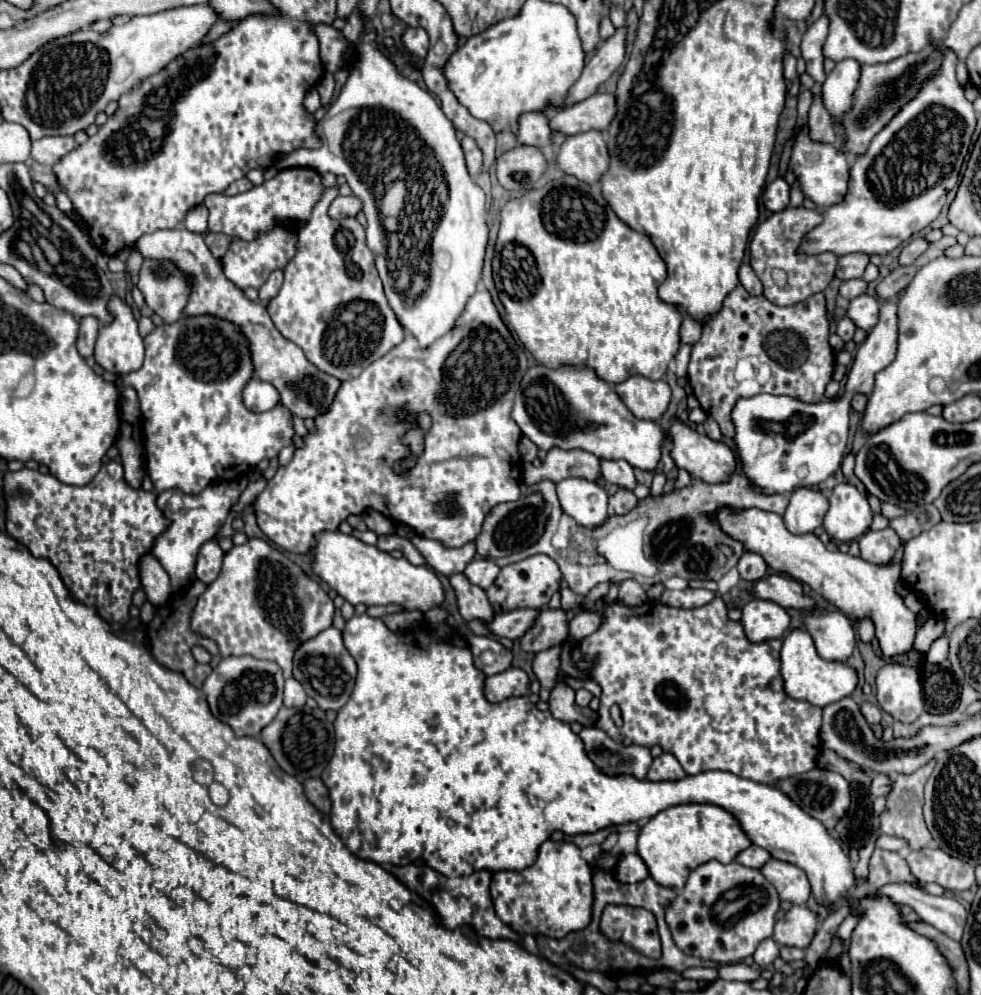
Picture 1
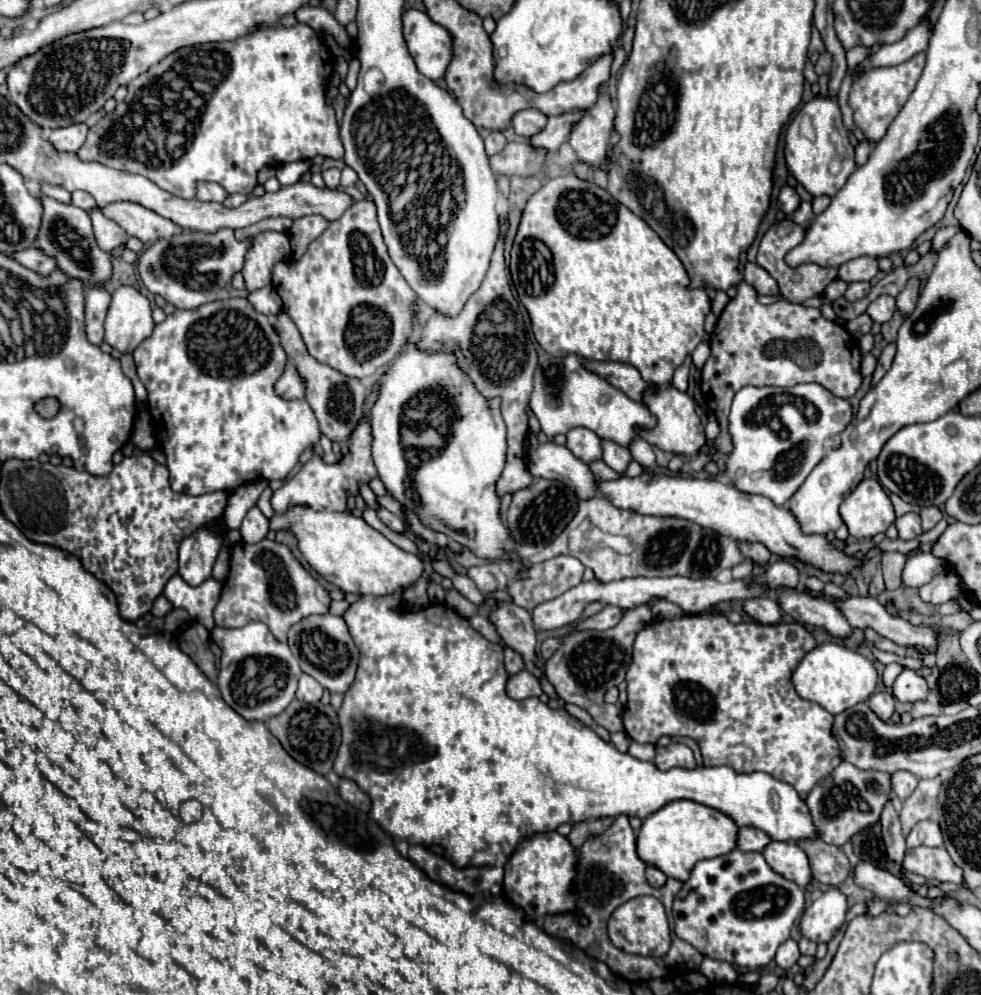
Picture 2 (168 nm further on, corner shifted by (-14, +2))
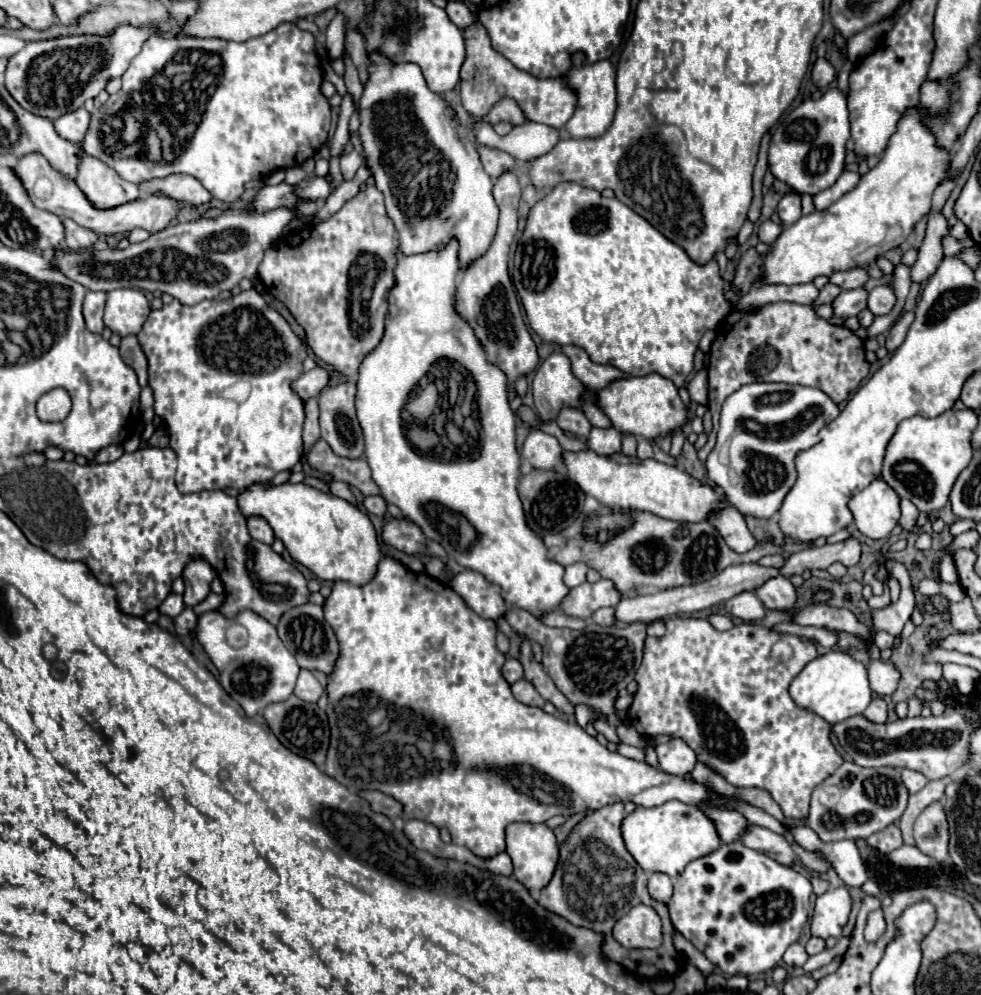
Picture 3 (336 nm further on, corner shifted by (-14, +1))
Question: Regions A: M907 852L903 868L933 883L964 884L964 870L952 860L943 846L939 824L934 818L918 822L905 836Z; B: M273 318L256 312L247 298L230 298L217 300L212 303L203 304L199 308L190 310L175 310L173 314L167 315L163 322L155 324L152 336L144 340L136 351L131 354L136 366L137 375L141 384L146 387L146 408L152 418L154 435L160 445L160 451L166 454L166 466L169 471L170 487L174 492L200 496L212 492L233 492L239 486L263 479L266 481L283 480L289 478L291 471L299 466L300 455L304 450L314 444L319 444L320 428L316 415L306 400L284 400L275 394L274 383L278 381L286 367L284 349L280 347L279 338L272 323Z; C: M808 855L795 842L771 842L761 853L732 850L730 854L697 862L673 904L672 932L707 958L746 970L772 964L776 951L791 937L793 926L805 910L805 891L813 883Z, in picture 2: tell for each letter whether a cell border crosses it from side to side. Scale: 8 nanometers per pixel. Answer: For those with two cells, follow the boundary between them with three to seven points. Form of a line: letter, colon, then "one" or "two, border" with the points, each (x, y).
A: two, border (942, 845), (919, 845), (907, 849)
B: one
C: two, border (761, 853), (765, 861), (777, 873), (795, 881), (804, 889)

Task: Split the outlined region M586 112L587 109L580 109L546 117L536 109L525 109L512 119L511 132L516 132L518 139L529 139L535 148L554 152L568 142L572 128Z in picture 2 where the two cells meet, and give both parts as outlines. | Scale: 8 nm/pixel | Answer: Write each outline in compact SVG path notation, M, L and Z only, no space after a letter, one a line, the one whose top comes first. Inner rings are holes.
M530 108L525 109L521 112L517 112L516 116L512 119L512 130L516 132L520 139L532 139L532 136L543 132L544 127L548 123L548 117L544 113L537 111L536 109Z
M587 109L563 112L557 116L549 116L544 131L530 139L535 148L545 148L548 152L554 152L568 142L574 125L585 116Z

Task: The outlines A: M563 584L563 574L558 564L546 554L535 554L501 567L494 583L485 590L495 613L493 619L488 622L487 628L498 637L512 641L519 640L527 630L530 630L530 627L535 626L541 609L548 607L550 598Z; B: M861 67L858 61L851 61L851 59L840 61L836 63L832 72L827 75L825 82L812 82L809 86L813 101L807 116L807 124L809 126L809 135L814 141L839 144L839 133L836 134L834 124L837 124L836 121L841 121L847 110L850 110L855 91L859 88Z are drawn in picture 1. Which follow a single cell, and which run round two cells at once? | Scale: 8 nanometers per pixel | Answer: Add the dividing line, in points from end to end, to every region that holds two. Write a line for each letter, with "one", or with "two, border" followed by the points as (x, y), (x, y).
A: two, border (540, 609), (519, 608), (495, 614)
B: two, border (823, 83), (821, 86), (822, 104), (836, 120)

